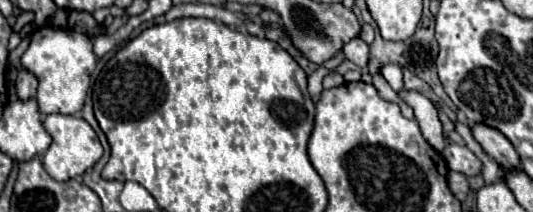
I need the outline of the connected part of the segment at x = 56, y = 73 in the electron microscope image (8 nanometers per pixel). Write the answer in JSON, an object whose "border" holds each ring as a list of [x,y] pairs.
{"border":[[[41,26],[35,30],[27,52],[21,56],[21,66],[39,80],[37,102],[41,114],[79,114],[89,90],[91,72],[97,66],[97,56],[93,54],[93,40],[87,34]]]}

